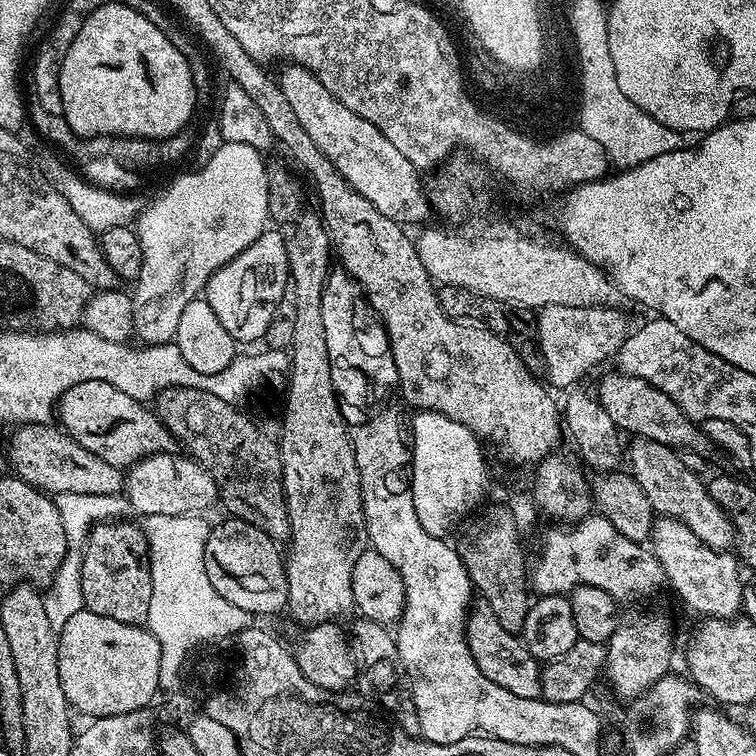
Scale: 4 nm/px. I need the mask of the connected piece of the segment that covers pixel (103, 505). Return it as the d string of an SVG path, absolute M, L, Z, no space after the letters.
M57 492L54 499L58 514L62 514L62 530L66 530L69 550L58 566L51 584L47 585L43 597L46 618L50 620L52 628L59 630L74 614L78 614L84 608L84 599L80 589L80 571L84 557L81 549L88 540L88 532L92 529L92 525L111 521L117 515L115 514L117 501L107 496L79 496L69 492Z

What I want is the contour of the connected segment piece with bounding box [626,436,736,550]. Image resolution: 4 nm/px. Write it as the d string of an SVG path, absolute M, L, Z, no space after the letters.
M641 436L635 437L631 442L633 444L626 448L626 464L629 464L627 467L630 475L638 482L638 486L642 486L642 494L646 494L653 513L668 516L671 520L681 520L686 526L690 526L690 530L694 530L694 534L698 534L702 542L706 542L706 546L717 550L731 549L736 531L732 529L728 515L708 493L707 483L702 479L701 473L690 470L682 462L680 452L667 448L662 442Z

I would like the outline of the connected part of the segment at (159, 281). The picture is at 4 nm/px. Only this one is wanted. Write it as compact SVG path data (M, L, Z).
M224 142L212 152L212 157L201 166L197 172L184 172L177 180L172 180L168 184L165 192L160 192L153 198L152 204L145 203L139 216L134 221L136 229L136 237L142 246L142 270L134 281L134 287L131 289L132 298L132 332L137 336L141 345L150 344L166 344L175 341L176 331L178 330L178 318L182 314L182 310L186 310L186 306L190 306L190 302L197 299L208 286L208 280L212 274L222 266L226 266L226 262L230 262L235 256L240 254L242 250L246 250L246 246L250 246L262 233L266 230L268 219L268 170L266 160L263 160L261 153L256 150L246 151L242 142Z

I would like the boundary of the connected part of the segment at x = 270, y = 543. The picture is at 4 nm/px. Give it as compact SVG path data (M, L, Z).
M224 518L221 524L213 523L206 538L204 561L214 590L226 602L234 602L234 606L260 616L272 616L287 609L288 583L281 545L249 520Z

